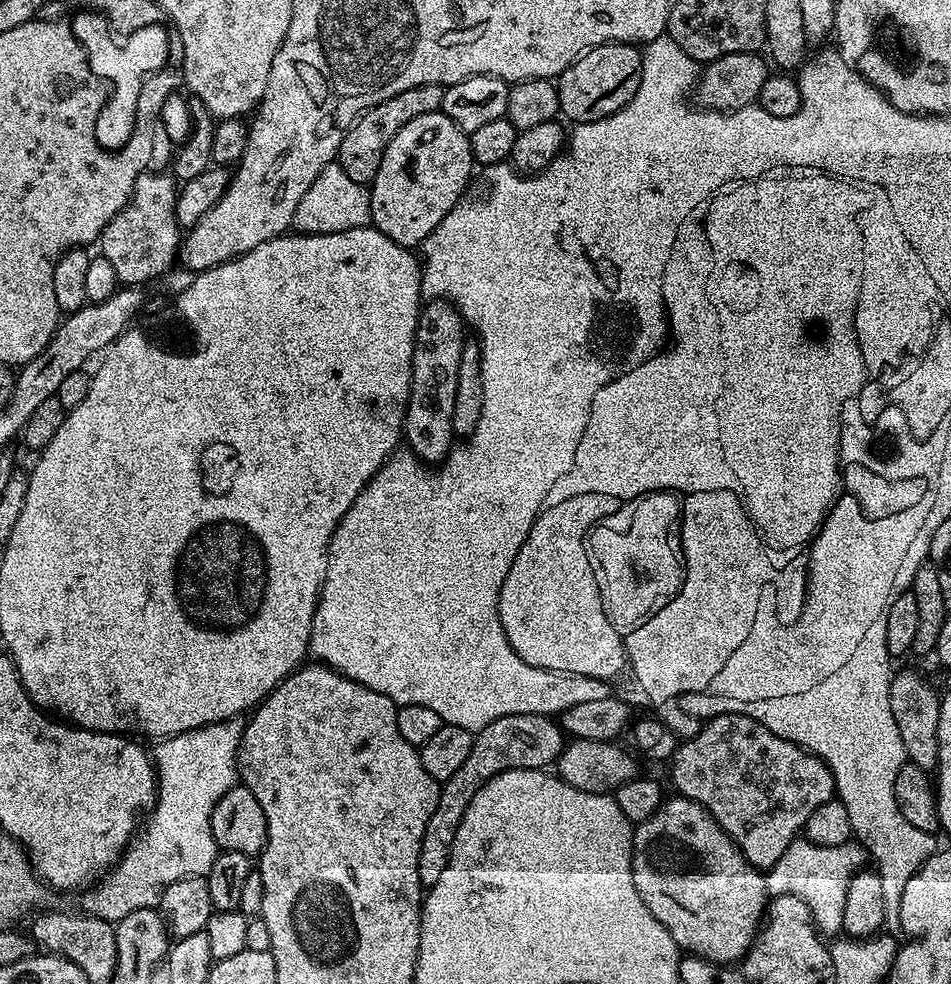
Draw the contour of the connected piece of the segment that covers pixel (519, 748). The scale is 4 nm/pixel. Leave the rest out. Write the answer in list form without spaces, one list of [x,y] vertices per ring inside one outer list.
[[[510,714],[490,722],[472,738],[472,749],[466,762],[450,778],[443,781],[438,798],[438,806],[434,806],[434,814],[430,814],[430,822],[426,822],[426,834],[422,834],[422,850],[418,852],[418,878],[425,889],[432,888],[438,878],[446,870],[450,862],[450,850],[454,846],[454,834],[458,834],[458,826],[462,826],[462,818],[474,798],[474,794],[492,776],[515,768],[547,769],[555,765],[562,754],[566,743],[566,733],[551,716],[535,716],[534,714]]]

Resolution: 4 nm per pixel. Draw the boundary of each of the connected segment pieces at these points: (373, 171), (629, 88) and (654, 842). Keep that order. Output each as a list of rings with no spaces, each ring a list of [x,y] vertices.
[[[423,84],[410,90],[402,90],[402,94],[394,94],[382,103],[375,104],[367,112],[361,112],[356,121],[344,133],[338,163],[347,177],[362,185],[371,185],[372,179],[378,174],[378,166],[382,166],[382,154],[386,154],[386,146],[406,122],[418,118],[422,114],[441,111],[440,103],[444,97],[444,88],[439,84]]]
[[[600,44],[597,48],[589,48],[583,56],[579,56],[570,67],[555,81],[560,103],[560,116],[572,120],[573,125],[586,122],[598,122],[618,110],[622,110],[636,96],[642,82],[643,58],[641,49],[635,44]]]
[[[676,794],[665,799],[654,814],[650,814],[650,818],[646,818],[641,824],[635,825],[632,833],[632,873],[634,874],[634,886],[638,890],[638,894],[642,898],[642,902],[646,906],[646,910],[650,910],[650,914],[654,914],[654,918],[658,918],[658,922],[662,922],[662,926],[666,926],[666,930],[670,930],[670,938],[674,938],[674,942],[685,953],[700,956],[704,960],[709,960],[711,964],[727,966],[741,960],[752,947],[752,943],[756,941],[756,933],[762,927],[762,921],[766,916],[766,909],[770,903],[768,895],[768,882],[765,873],[761,869],[756,868],[750,862],[746,862],[746,858],[738,850],[738,846],[728,837],[726,830],[722,830],[722,826],[718,826],[718,822],[701,806],[698,802],[687,800],[685,796]]]

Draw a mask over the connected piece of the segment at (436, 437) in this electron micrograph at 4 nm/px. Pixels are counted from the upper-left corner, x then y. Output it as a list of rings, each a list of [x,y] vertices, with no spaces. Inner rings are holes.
[[[432,298],[421,307],[414,338],[412,385],[408,395],[408,409],[404,415],[403,435],[417,461],[443,461],[454,447],[454,394],[458,390],[458,362],[462,362],[462,350],[466,343],[464,332],[464,320],[451,302]]]

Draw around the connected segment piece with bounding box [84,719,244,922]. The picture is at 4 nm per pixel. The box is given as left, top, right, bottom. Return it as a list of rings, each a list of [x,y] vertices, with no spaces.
[[[239,719],[223,720],[210,726],[201,726],[177,736],[161,739],[154,748],[156,765],[156,803],[147,817],[148,828],[141,827],[132,843],[124,849],[121,858],[95,886],[87,889],[84,904],[89,913],[106,922],[115,922],[134,914],[134,910],[156,908],[160,903],[166,886],[191,876],[207,877],[210,866],[214,866],[217,854],[214,834],[212,833],[212,815],[214,806],[222,794],[238,784],[238,757],[240,739],[244,733],[244,724]]]

